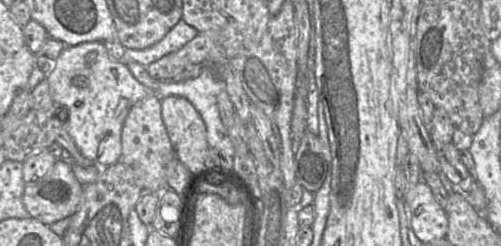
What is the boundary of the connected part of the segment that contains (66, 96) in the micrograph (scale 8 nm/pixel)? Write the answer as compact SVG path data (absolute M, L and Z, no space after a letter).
M84 42L66 46L47 74L51 96L66 108L66 129L84 157L98 166L121 160L121 134L130 109L139 101L156 95L136 80L123 61L109 57L104 43Z

